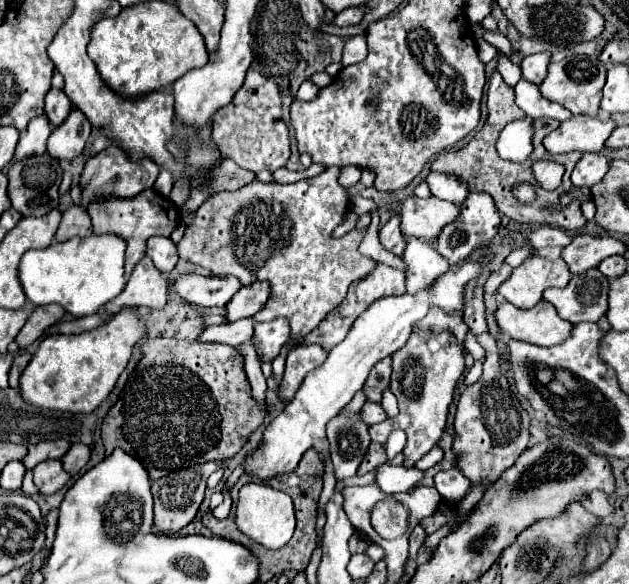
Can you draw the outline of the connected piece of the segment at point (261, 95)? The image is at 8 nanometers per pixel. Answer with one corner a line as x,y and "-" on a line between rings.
248,69
242,89
224,109
218,109
214,113
212,121
216,145
220,145
222,155
236,161
242,169
258,173
264,169
276,171
280,167
286,167
290,159
290,137
288,127
282,119
282,99
274,79

